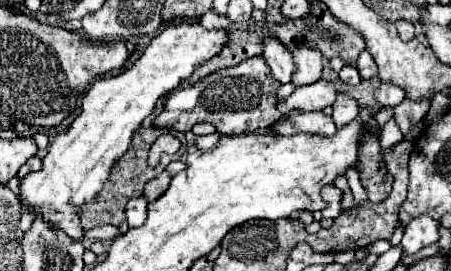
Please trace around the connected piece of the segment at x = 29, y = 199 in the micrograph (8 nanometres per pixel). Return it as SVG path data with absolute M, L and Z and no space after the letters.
M183 22L179 26L169 26L149 42L149 46L141 54L141 58L135 60L129 70L125 70L123 74L111 76L111 78L95 80L91 84L91 88L83 94L81 114L73 120L73 124L69 126L67 132L57 134L53 138L53 142L49 146L49 152L43 158L43 168L39 172L29 172L21 180L19 196L17 196L19 204L23 208L27 208L29 212L33 212L37 218L43 218L47 224L61 228L73 240L81 240L83 228L81 228L81 220L79 220L77 210L83 204L91 202L97 196L97 192L103 188L103 184L107 182L113 166L127 152L133 132L139 130L143 120L153 112L157 100L161 96L169 94L171 90L179 88L181 78L187 80L205 60L209 60L213 54L217 54L221 50L221 44L225 44L225 36L227 36L225 30L205 30L199 24Z

